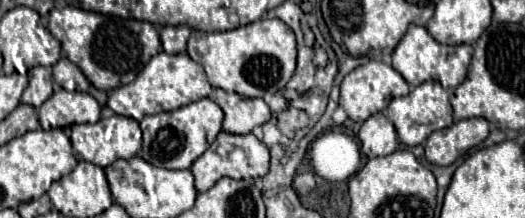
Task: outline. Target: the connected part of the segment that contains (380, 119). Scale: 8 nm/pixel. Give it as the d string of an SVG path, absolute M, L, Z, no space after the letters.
M381 112L369 116L363 122L357 138L359 138L359 142L363 142L363 154L367 158L387 156L387 154L395 152L397 144L399 144L393 122Z

